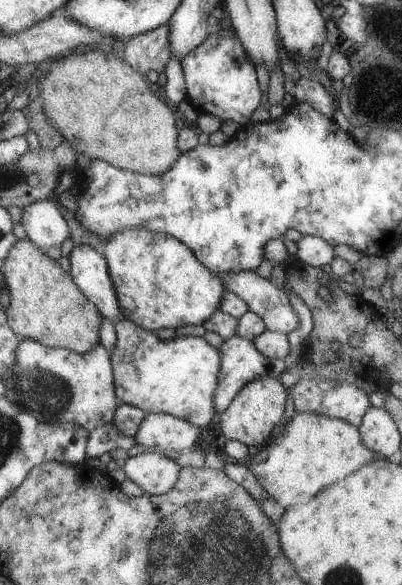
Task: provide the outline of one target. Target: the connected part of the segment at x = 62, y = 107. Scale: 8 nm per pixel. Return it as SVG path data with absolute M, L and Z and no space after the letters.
M92 49L87 53L69 54L59 60L54 59L38 87L48 125L54 127L64 141L69 141L76 153L82 153L90 160L98 159L132 173L160 175L179 157L172 111L154 99L144 79L128 62L118 59L112 53Z

